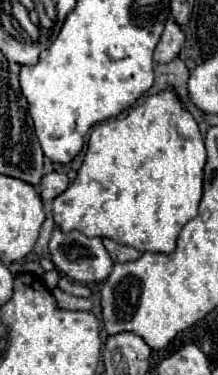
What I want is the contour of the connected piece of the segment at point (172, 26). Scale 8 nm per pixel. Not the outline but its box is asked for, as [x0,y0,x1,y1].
[155,19,185,63]

